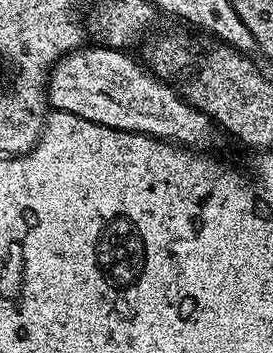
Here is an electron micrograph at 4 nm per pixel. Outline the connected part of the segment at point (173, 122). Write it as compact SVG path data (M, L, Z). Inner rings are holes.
M88 44L64 55L48 73L46 93L49 107L106 128L148 134L185 148L208 148L204 146L212 142L212 119L191 106L174 87L163 78L157 78L151 69L143 65L140 67L128 54L131 53L120 48Z

